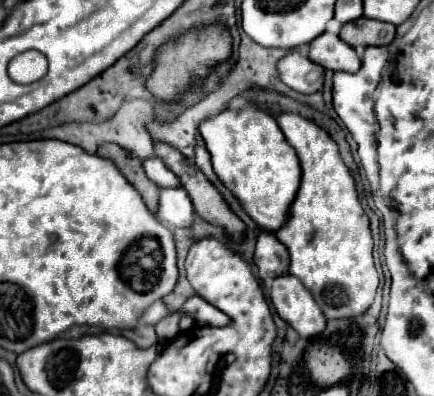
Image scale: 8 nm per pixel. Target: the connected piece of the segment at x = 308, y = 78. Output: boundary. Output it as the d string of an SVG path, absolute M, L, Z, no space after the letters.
M290 51L278 61L280 79L298 93L316 93L324 83L324 67L312 63L304 53Z

